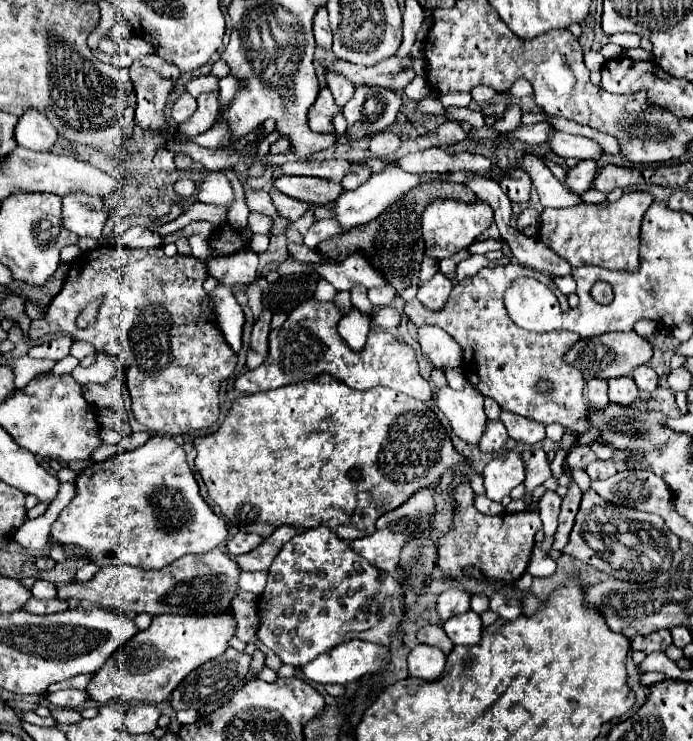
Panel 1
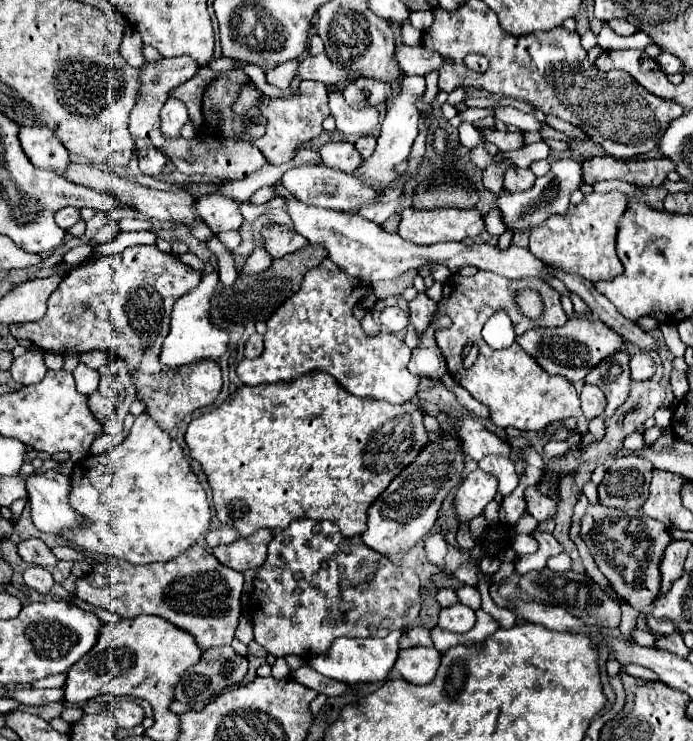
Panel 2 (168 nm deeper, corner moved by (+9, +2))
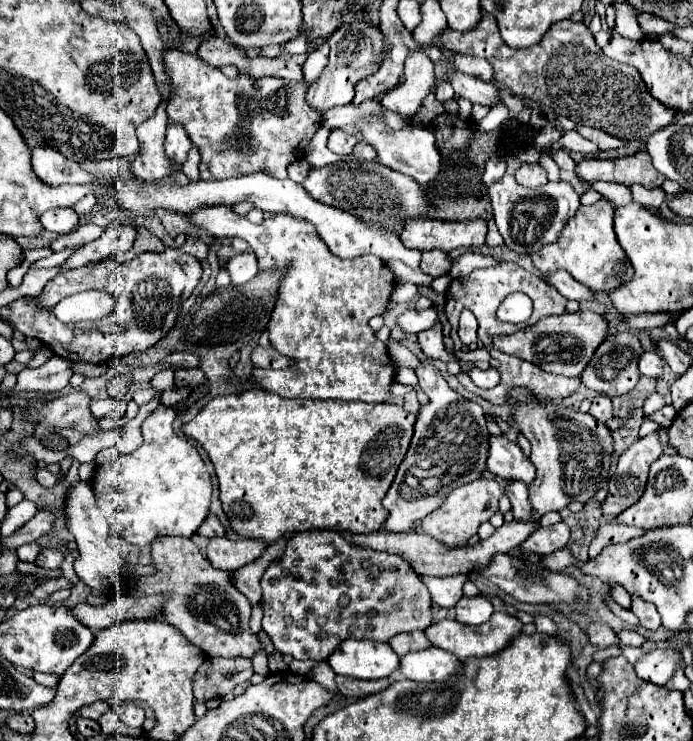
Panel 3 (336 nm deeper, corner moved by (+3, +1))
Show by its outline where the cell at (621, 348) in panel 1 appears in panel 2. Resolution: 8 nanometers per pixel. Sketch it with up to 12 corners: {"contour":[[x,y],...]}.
{"contour":[[568,320],[516,340],[546,372],[584,380],[624,338]]}

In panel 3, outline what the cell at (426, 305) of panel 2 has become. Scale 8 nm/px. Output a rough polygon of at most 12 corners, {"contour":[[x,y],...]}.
{"contour":[[442,323],[418,335],[426,357],[444,363],[454,355],[444,349]]}

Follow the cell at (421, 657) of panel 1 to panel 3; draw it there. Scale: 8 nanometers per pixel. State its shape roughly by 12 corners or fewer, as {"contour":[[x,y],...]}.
{"contour":[[438,647],[408,653],[402,675],[444,683],[462,661]]}

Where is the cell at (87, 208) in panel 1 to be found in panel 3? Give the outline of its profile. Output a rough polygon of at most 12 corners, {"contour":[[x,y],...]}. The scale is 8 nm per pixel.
{"contour":[[50,209],[40,223],[46,231],[70,233],[78,225],[74,209]]}

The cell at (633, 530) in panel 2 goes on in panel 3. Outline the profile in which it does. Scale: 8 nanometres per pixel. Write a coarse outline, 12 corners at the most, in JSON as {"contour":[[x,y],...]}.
{"contour":[[632,597],[632,611],[644,629],[660,627],[660,613],[640,597]]}

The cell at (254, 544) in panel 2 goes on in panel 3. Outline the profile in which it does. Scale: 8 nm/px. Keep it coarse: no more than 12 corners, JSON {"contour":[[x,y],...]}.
{"contour":[[212,537],[208,561],[236,571],[258,559],[264,541]]}

